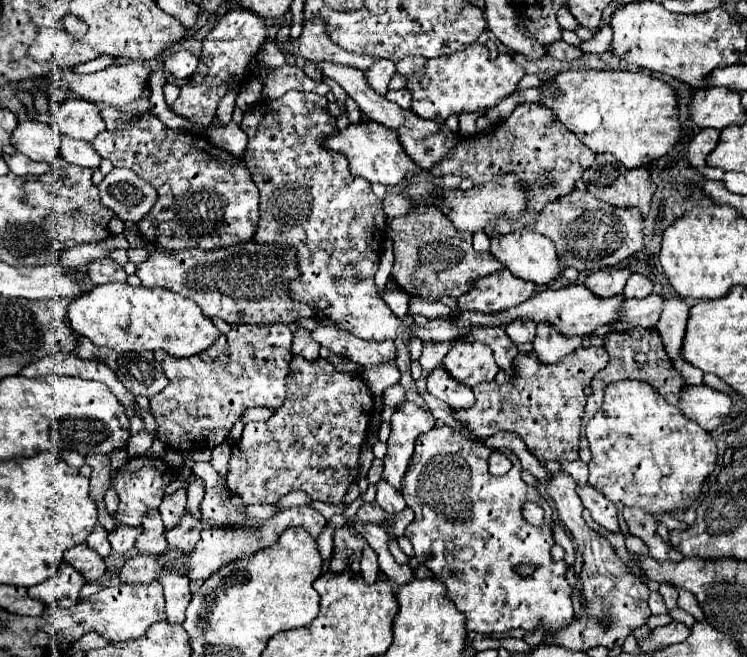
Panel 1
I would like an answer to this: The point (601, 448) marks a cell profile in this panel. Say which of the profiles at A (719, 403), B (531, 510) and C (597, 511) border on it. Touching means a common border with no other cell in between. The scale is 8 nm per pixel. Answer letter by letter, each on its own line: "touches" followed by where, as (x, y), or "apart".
A: touches (693, 420)
B: apart
C: touches (601, 491)

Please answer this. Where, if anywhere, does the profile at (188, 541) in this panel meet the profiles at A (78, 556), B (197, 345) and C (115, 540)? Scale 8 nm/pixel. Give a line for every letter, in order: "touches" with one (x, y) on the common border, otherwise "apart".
A: apart
B: apart
C: apart

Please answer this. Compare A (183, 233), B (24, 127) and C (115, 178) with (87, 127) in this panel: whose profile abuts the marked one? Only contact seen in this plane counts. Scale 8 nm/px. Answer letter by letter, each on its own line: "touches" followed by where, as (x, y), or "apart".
A: touches (98, 135)
B: touches (56, 130)
C: apart

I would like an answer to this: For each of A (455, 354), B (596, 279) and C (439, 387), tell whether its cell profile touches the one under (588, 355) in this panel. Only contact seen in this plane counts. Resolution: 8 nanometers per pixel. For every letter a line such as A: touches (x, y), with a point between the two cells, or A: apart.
A: touches (482, 381)
B: apart
C: touches (470, 405)

